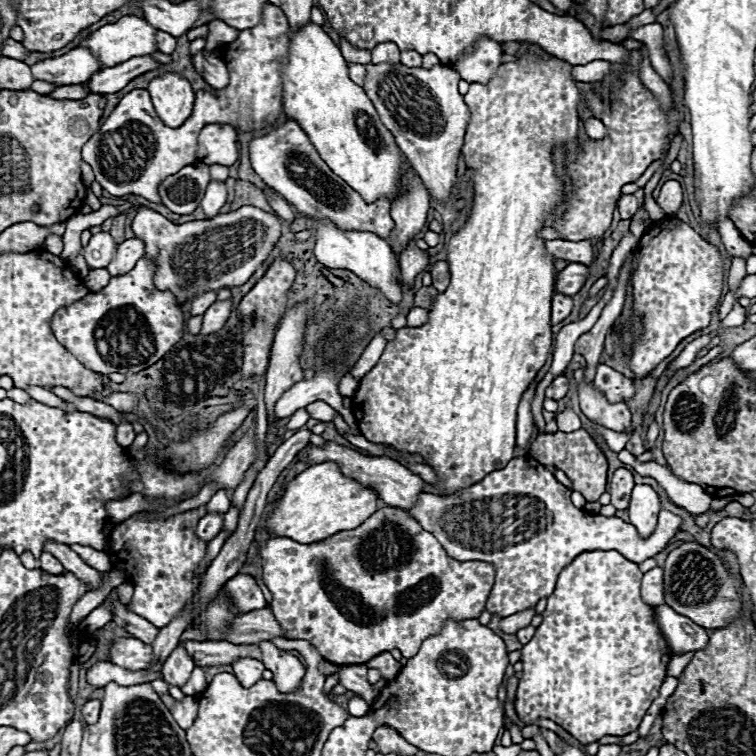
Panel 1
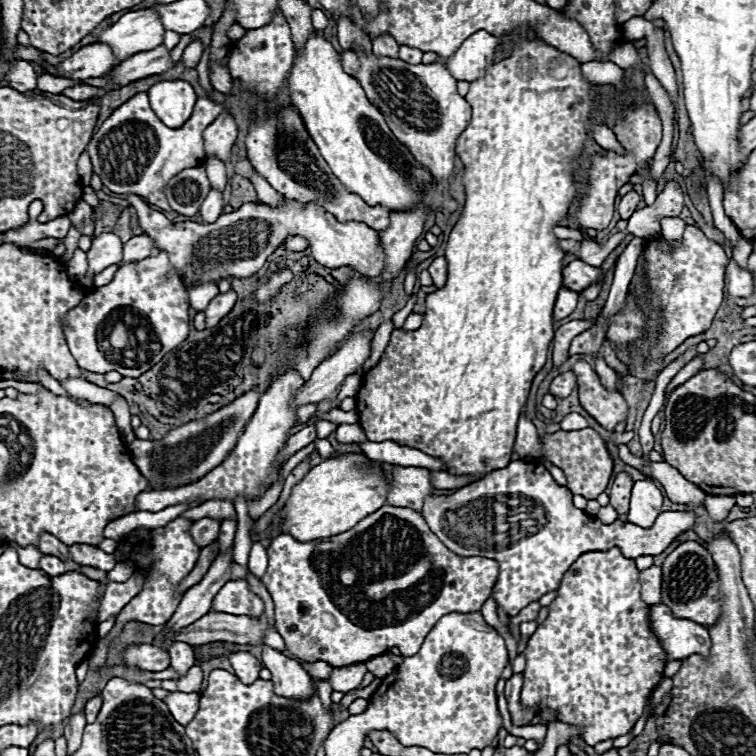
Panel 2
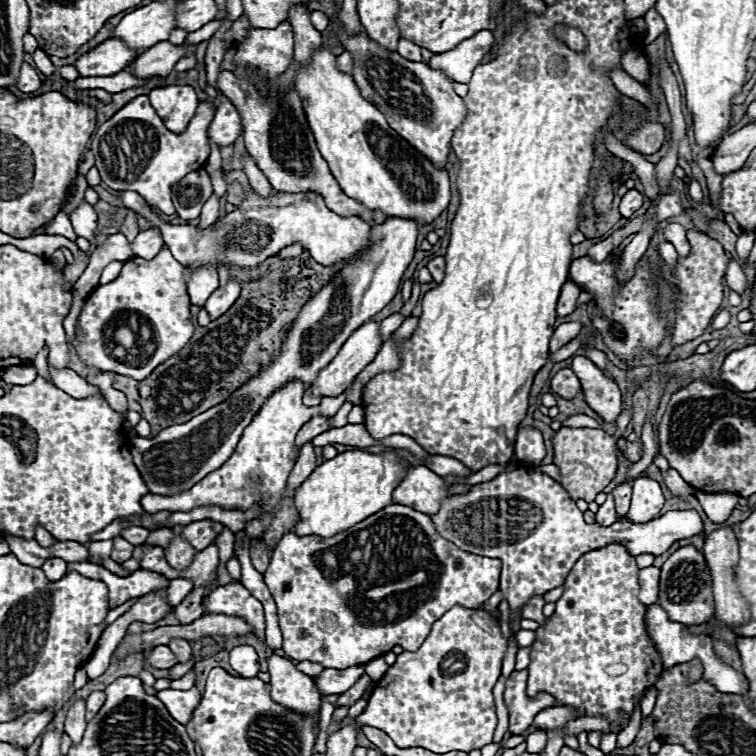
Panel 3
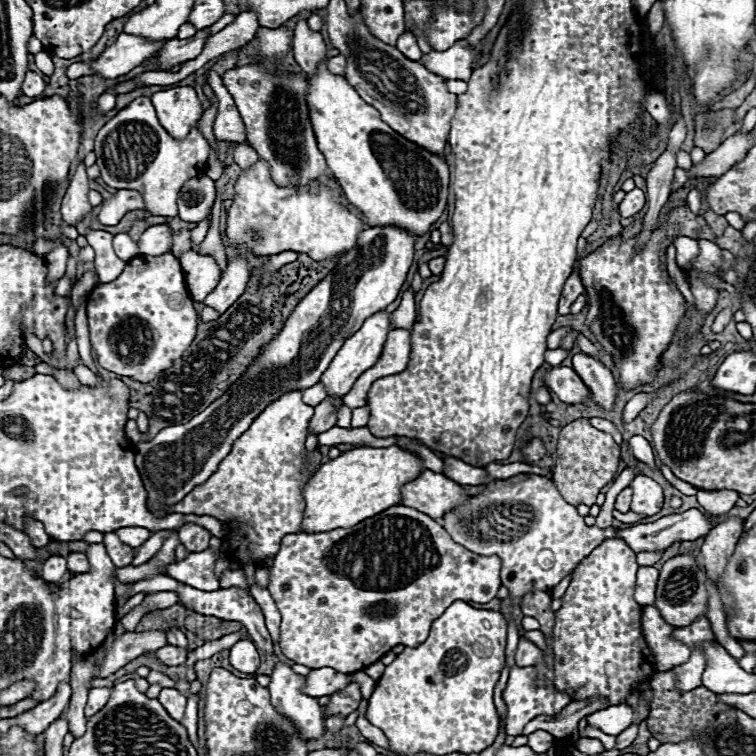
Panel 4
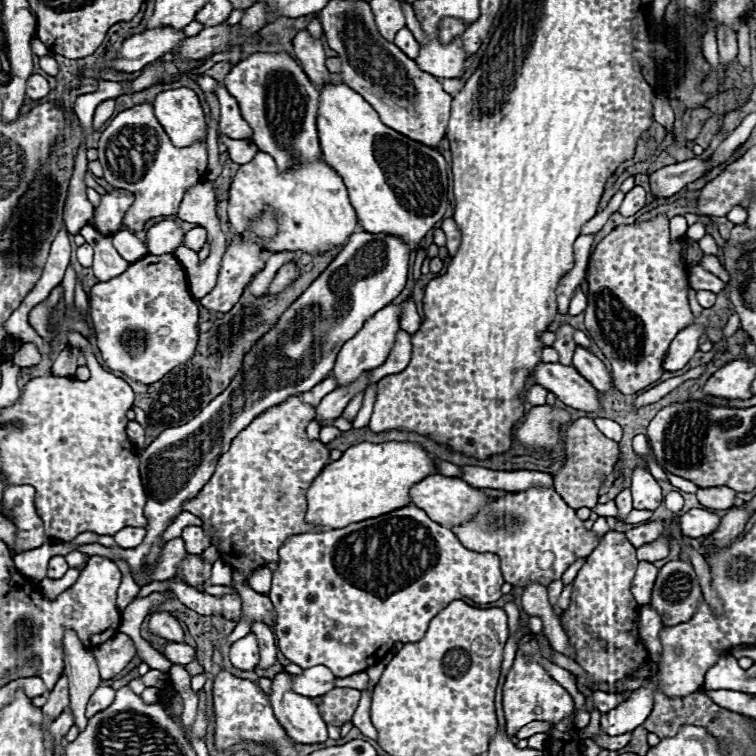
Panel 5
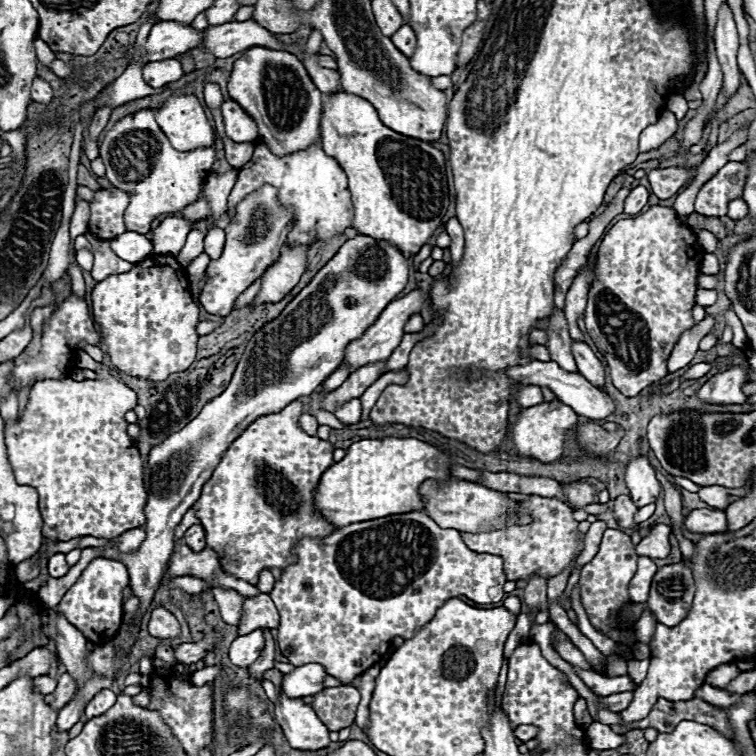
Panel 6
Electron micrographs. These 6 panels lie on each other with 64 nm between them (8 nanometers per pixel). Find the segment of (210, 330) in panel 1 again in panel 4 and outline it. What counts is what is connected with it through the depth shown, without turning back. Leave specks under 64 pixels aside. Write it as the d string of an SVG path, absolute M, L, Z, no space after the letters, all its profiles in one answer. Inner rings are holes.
M236 256L228 260L228 268L220 278L220 284L206 296L204 304L214 308L218 314L224 314L246 290L250 276L250 262L246 256Z

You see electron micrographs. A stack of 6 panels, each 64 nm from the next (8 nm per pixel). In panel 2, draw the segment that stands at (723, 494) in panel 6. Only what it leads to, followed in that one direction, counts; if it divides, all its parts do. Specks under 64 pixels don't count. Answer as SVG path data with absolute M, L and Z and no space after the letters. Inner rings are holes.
M708 496L706 502L704 502L706 510L710 512L710 516L714 520L718 520L718 522L726 518L726 514L730 512L730 508L734 504L736 504L736 498L734 496Z

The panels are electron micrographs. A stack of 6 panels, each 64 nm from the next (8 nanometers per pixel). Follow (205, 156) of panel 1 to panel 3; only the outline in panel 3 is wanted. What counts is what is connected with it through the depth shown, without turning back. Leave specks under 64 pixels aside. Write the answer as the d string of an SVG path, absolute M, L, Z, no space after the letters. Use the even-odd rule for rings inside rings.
M222 96L222 104L218 106L216 116L208 126L208 140L214 142L218 148L224 148L234 144L240 132L242 132L242 124L236 108L230 104L226 96Z

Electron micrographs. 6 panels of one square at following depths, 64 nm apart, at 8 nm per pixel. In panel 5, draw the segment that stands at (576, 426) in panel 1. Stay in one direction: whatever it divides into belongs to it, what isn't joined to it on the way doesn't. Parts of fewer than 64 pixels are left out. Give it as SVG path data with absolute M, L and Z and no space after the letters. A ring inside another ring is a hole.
M596 418L594 422L596 422L596 426L600 428L600 432L602 432L605 436L616 442L621 441L623 429L618 423L607 418Z

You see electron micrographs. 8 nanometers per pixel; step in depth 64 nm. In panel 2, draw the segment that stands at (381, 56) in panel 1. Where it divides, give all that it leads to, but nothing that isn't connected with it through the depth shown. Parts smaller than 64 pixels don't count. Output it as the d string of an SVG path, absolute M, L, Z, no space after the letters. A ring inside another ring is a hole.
M378 36L372 42L374 54L376 56L388 56L388 58L398 58L398 44L392 40L392 36Z

